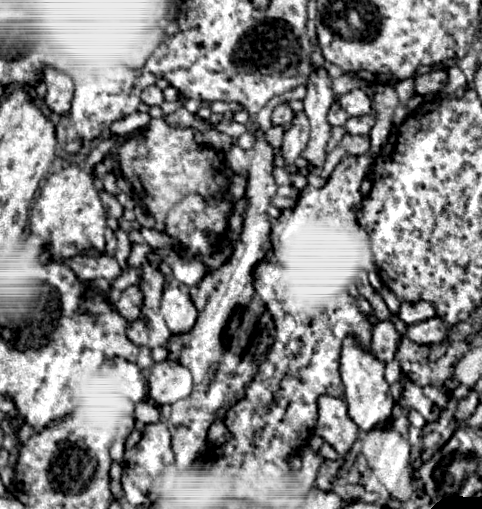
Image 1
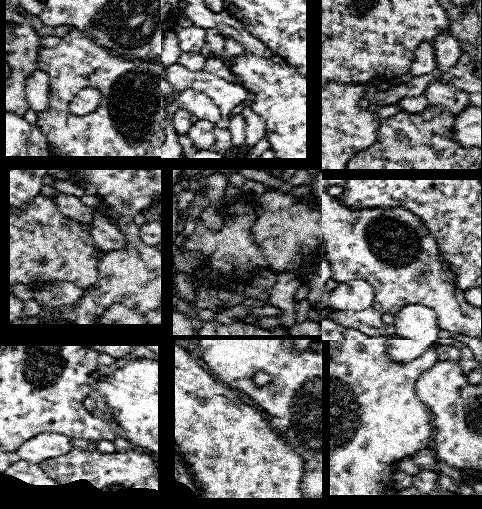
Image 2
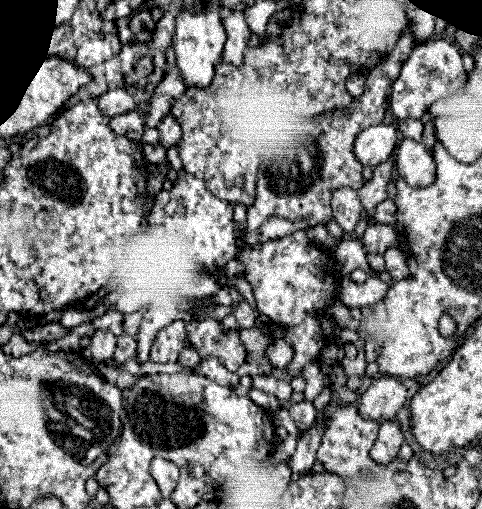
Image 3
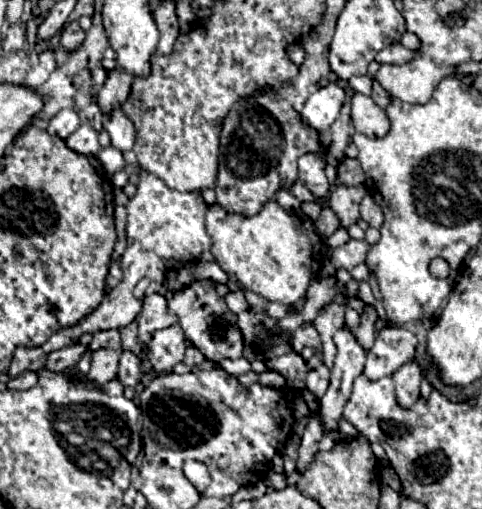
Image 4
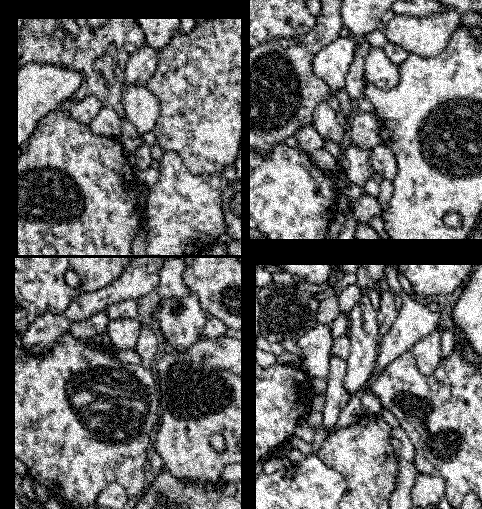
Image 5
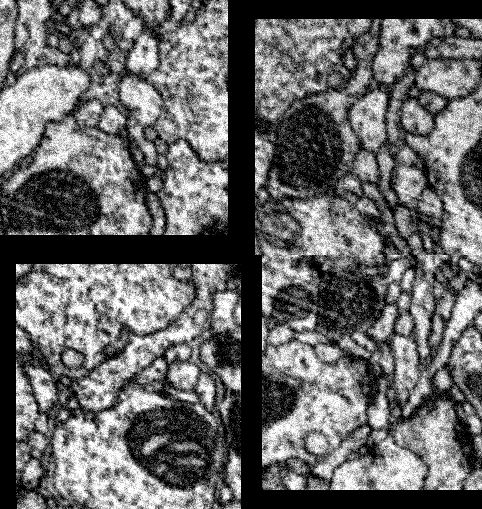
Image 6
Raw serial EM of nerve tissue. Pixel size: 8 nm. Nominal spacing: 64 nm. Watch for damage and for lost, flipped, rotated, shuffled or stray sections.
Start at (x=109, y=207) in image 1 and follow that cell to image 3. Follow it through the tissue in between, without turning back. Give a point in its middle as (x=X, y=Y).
(x=373, y=351)

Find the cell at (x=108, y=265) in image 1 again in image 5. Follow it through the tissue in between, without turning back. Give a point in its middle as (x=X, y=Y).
(x=384, y=161)

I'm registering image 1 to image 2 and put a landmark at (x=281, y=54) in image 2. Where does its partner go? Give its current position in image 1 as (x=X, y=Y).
(x=370, y=192)

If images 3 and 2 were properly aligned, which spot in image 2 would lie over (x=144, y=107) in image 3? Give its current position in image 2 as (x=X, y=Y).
(x=443, y=78)

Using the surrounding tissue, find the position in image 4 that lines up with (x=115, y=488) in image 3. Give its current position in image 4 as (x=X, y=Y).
(x=150, y=499)

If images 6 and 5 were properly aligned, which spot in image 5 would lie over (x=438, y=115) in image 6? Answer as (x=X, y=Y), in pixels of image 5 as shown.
(x=400, y=71)

